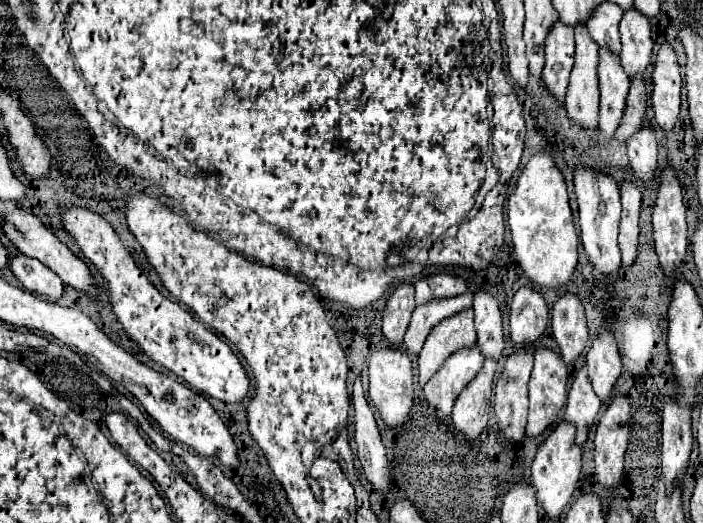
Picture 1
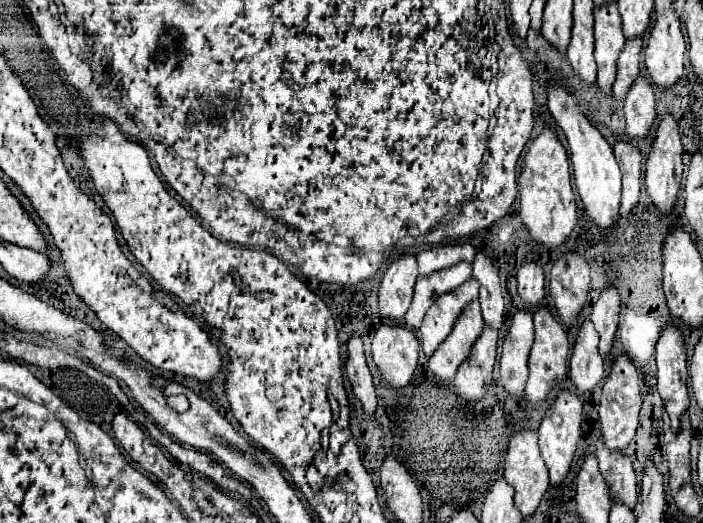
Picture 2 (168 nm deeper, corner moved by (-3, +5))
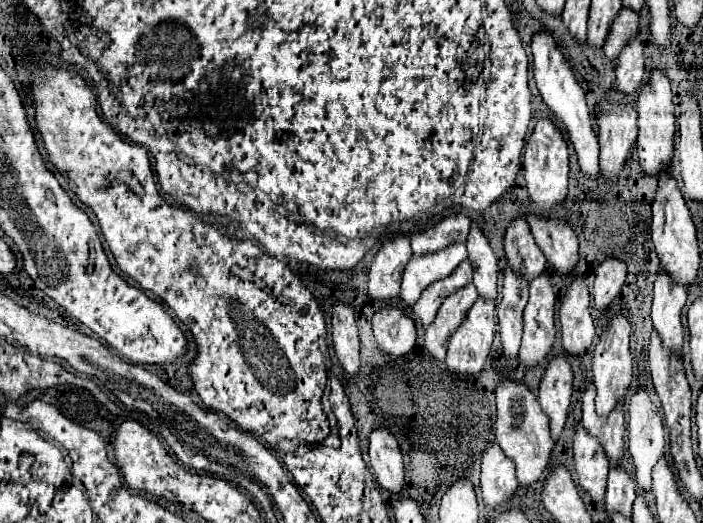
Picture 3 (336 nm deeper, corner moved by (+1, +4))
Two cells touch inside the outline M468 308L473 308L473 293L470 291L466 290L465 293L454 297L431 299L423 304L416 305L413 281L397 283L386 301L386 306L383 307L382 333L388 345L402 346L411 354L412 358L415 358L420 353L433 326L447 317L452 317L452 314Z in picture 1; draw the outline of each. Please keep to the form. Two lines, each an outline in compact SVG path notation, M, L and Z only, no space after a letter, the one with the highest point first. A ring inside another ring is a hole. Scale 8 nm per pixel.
M413 281L397 283L382 313L382 333L388 345L402 346L414 308L416 303Z
M467 290L454 297L431 299L416 305L403 337L403 349L415 358L420 353L433 326L447 317L452 317L452 314L468 308L473 308L473 293Z

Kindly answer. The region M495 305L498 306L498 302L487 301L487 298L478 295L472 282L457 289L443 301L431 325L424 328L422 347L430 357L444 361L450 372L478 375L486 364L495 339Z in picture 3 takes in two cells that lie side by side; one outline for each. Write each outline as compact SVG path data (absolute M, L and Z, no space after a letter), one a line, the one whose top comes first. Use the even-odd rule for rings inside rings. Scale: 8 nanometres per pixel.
M474 283L457 289L456 293L443 301L439 307L438 315L427 328L424 328L425 339L423 348L430 357L444 361L447 354L447 345L455 329L459 327L473 302L479 297Z
M479 296L473 302L473 306L467 312L465 319L455 329L447 345L447 354L444 360L450 372L459 374L478 375L486 364L487 356L490 354L491 345L495 339L495 305L498 302L487 301L487 298Z

